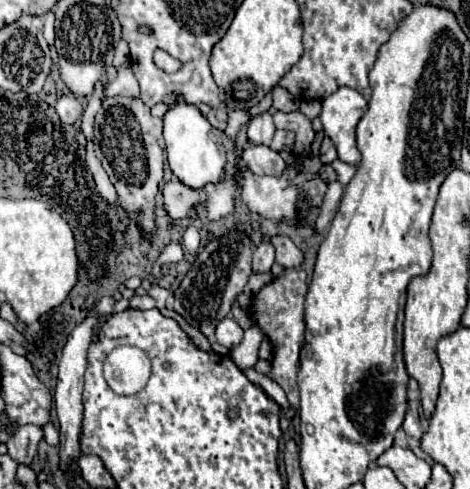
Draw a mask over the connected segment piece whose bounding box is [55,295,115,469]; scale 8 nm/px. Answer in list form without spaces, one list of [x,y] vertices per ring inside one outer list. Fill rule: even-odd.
[[[105,295],[97,301],[97,305],[89,311],[89,315],[73,329],[69,335],[63,355],[59,361],[59,375],[57,375],[57,387],[55,387],[55,411],[59,419],[59,435],[61,435],[61,467],[67,469],[69,461],[79,457],[79,433],[81,433],[81,419],[83,419],[83,403],[81,403],[81,393],[83,393],[83,373],[87,365],[87,349],[93,339],[93,327],[105,319],[109,313],[113,313],[115,299],[113,295]]]

